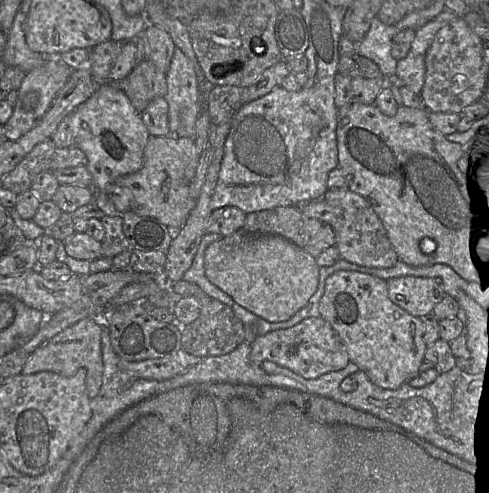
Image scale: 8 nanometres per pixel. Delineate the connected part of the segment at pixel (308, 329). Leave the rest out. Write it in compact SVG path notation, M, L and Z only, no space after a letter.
M321 316L304 319L287 329L278 329L258 337L251 344L251 361L272 361L305 379L315 379L345 368L350 362L345 343Z

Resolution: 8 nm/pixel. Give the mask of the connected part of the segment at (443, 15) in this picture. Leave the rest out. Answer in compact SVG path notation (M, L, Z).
M444 9L433 19L416 30L415 38L405 58L398 60L396 76L415 94L420 94L425 81L425 57L434 36L446 23L462 17L452 11Z

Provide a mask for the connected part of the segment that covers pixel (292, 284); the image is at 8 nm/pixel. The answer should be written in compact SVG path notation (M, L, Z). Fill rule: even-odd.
M242 229L212 242L205 251L205 275L239 305L269 322L290 319L308 303L319 285L316 258L278 235L254 235Z

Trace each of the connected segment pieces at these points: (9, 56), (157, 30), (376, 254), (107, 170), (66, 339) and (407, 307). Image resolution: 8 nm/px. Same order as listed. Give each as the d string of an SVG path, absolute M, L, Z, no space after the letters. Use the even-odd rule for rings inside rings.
M20 10L15 15L7 43L3 53L6 66L21 68L28 72L41 66L48 58L47 55L32 51L25 39L27 15Z
M148 25L146 33L146 58L167 73L175 51L170 34L158 25Z
M319 199L303 205L301 211L306 217L321 220L334 229L335 246L342 259L370 268L390 268L399 261L380 218L370 205L365 208L343 209Z
M107 81L100 85L71 115L71 130L73 132L74 145L80 148L88 159L86 167L93 178L94 202L105 215L122 215L123 213L117 210L111 199L105 193L105 188L109 184L114 183L118 177L134 173L143 166L144 149L150 134L141 114L134 108L128 96L117 83Z
M107 317L85 318L64 329L30 355L21 373L30 375L49 371L64 377L73 377L80 369L84 369L87 395L90 399L96 397L102 385L103 375L101 352L101 333L103 326L107 326Z
M402 276L387 281L389 299L409 314L422 317L432 312L446 293L434 278Z

